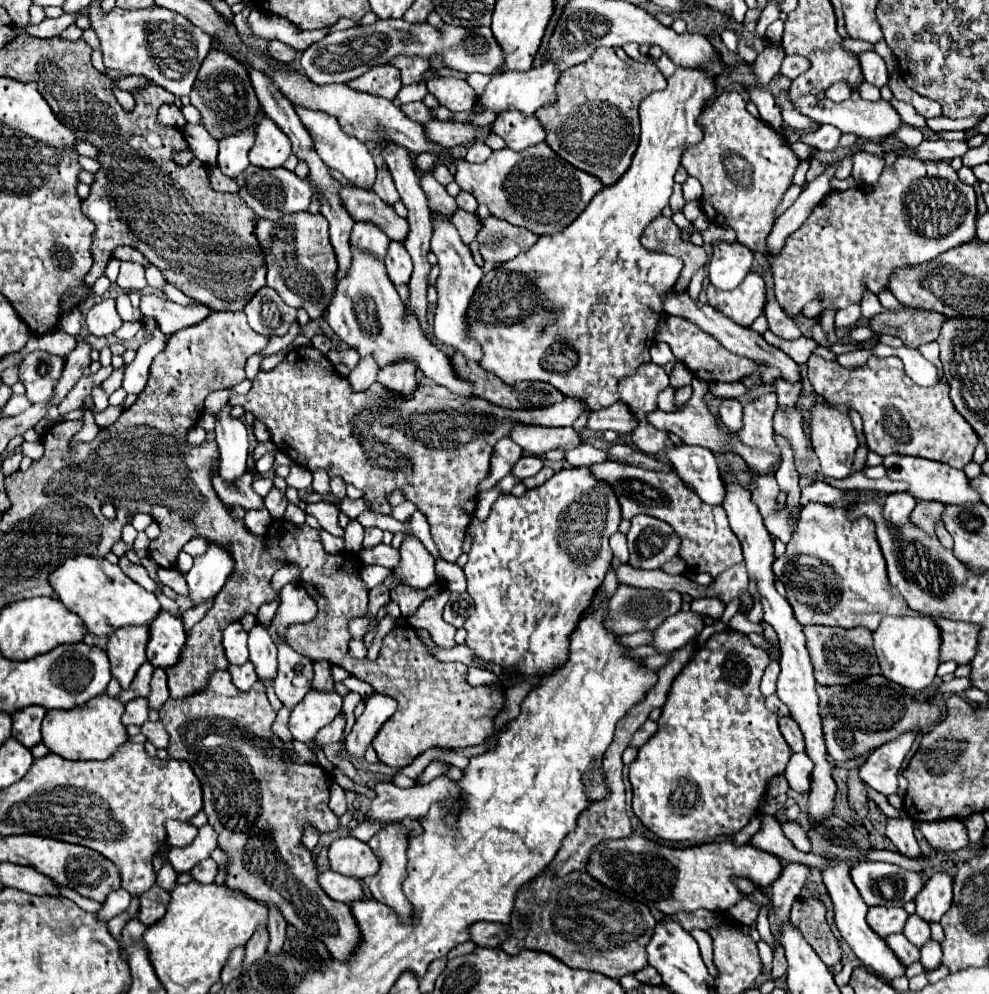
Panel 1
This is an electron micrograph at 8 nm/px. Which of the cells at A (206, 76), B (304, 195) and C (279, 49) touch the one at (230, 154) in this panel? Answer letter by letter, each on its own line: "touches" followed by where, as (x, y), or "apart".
A: touches (235, 134)
B: touches (242, 172)
C: apart

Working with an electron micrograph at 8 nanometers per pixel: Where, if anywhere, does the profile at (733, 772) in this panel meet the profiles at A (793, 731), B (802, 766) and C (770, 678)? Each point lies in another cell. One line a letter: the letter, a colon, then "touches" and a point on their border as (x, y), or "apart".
A: touches (782, 736)
B: touches (787, 763)
C: touches (761, 679)

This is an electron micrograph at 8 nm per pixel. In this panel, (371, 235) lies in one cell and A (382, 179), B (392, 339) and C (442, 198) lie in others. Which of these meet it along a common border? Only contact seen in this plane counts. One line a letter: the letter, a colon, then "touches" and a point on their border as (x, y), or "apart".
A: apart
B: touches (367, 251)
C: apart

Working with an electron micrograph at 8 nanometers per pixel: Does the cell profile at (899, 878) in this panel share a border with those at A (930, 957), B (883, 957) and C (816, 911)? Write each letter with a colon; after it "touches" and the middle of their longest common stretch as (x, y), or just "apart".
A: apart
B: touches (856, 887)
C: apart

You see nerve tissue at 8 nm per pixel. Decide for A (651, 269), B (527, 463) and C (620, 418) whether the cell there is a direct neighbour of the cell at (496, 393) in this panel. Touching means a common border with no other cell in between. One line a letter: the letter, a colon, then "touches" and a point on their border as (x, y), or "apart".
A: touches (520, 380)
B: apart
C: apart

